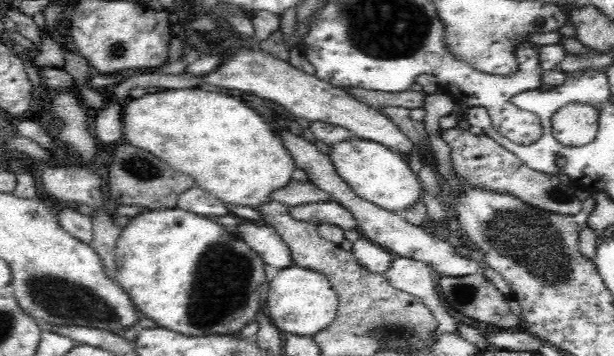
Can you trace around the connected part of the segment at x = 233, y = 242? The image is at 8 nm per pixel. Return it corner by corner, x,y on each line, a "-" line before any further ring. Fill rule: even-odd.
180,208
175,209
154,209
151,211
144,210
131,218
130,223
121,230
121,235
115,244
115,265
116,280
118,284
128,293
138,312
142,317
151,318
159,327
172,329
186,335
206,336
210,333
231,333
240,331
243,326
254,321
254,316
260,306
260,286
266,282
266,272
264,271
264,260
254,249
246,244
245,240
240,239
234,234
230,234
222,224
208,220
204,216
198,216
196,213
185,212

